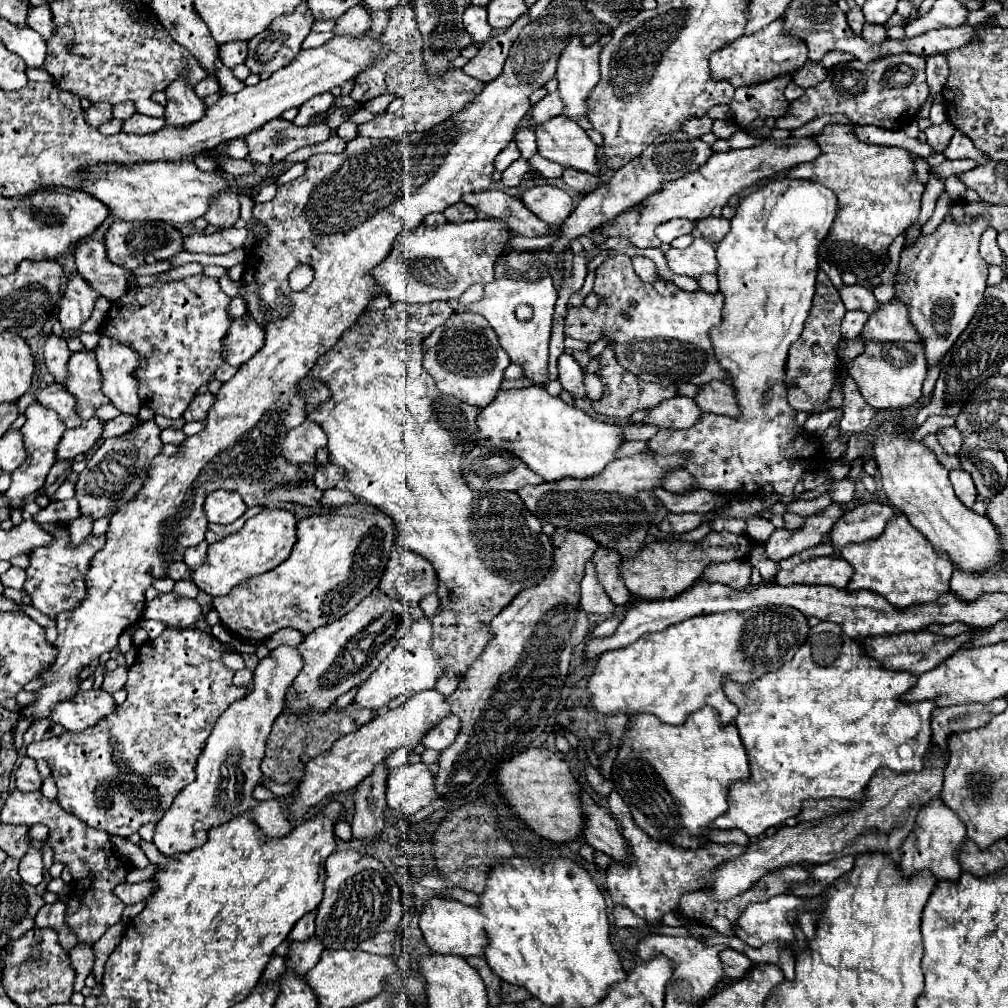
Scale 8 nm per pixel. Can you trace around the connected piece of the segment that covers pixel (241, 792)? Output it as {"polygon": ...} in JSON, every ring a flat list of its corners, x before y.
{"polygon":[[279,646,267,658,259,662,253,672,253,690,243,698,233,702,217,720,207,746,197,762,197,778,191,782,173,802,173,806,157,822,153,844,163,856,175,856,181,852,191,852,207,842,207,832,235,816,249,812,251,820,267,838,283,838,291,832,293,824,281,812,281,804,275,800,255,800,253,790,261,782,261,760,265,756,265,740,271,734,275,718,283,712,283,696,299,670,303,660,297,648]]}

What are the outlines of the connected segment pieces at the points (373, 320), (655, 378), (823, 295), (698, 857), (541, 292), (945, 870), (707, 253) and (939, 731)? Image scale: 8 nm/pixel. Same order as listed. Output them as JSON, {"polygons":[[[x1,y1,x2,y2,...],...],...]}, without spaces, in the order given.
{"polygons":[[[391,302,391,306,385,308,383,312,369,310,367,314,371,314,371,316,361,316,361,322,357,318,357,322,343,334,343,338,335,344,335,348,325,352,317,360,317,364,311,368,311,372,307,374,307,378,323,382,329,388,331,396,329,396,329,400,323,402,323,406,319,406,315,412,307,412,305,416,307,416,307,420,323,426,323,432,327,434,327,440,329,440,327,442,329,460,343,468,343,480,339,480,337,488,349,490,359,500,381,508,387,516,391,516,395,520,395,526,399,532,395,542,415,550,417,554,421,554,423,558,427,558,433,564,433,568,437,572,437,578,439,578,439,592,437,592,437,596,439,596,439,612,431,620,431,624,433,624,431,648,435,648,435,654,439,656,439,664,443,664,443,670,445,670,445,674,437,680,435,690,445,694,445,696,449,696,457,688,457,682,449,682,449,678,461,678,469,670,469,666,479,658,479,654,483,652,485,644,491,640,489,622,493,620,493,616,497,616,503,608,507,608,507,604,511,604,511,600,515,598,515,594,519,590,525,590,525,588,531,588,531,586,539,584,543,580,543,576,549,572,551,562,553,562,553,546,551,546,551,538,543,534,541,522,531,512,527,512,525,504,519,500,519,496,515,492,493,492,493,490,479,492,479,490,471,490,465,484,463,476,461,476,463,454,469,452,475,446,475,434,477,434,477,422,475,420,477,420,479,408,469,406,469,404,465,404,465,402,461,402,461,400,457,400,453,396,441,394,439,388,435,386,435,380,423,370,423,340,453,314,453,308,447,306,447,304,439,304,439,302,435,302,435,304]],[[615,254,597,268,593,292,599,300,595,310,589,310,587,306,569,308,565,318,567,336,587,344,605,336,617,362,643,382,667,386,679,386,683,382,701,386,711,380,727,382,727,374,717,364,709,340,711,328,721,322,723,296,719,292,685,292,663,278,643,282,635,274,627,254]],[[819,270,811,312,805,320,801,338,791,346,789,358,787,358,785,384,789,390,789,404,795,410,805,410,805,412,811,412,811,410,825,412,827,410,827,398,829,398,831,388,835,386,837,366,841,362,837,356,837,342,841,340,843,316,845,316,845,306,839,298,837,288,831,284,829,276,823,270]],[[615,790,608,797,609,810,619,820,623,838,627,840,627,848,631,848,631,864,619,864,611,862,607,868,607,890,615,904,621,904,635,912,639,918,647,922,661,922,661,918,667,912,673,912,679,904,681,894,701,890,703,888,703,876,711,876,711,872,717,868,717,864,725,860,733,860,741,856,747,846,737,844,715,844,707,842,695,850,685,848,673,848,673,844,667,844,663,840,651,840,633,820,629,808,625,806,623,798]],[[541,270,541,280,537,282,531,282,531,280,509,280,509,278,499,278,499,280,493,280,491,284,485,286,485,296,483,300,471,304,471,306,461,306,457,312,461,310,473,310,473,312,479,312,481,316,485,316,489,320,489,324,493,326,493,330,497,332,499,336,499,344,501,348,509,354,509,360,513,364,519,364,523,368,523,376,529,378,533,384,541,384,545,386,549,382,547,378,547,368,549,368,549,334,551,334,551,320,553,320,553,306,555,306,555,300,557,300,557,290,553,288,553,282,547,274,547,270]],[[935,798,927,802,915,822,915,828,911,834,905,838,905,842,899,848,899,866,905,874,913,874,919,870,931,870,939,880,957,880,961,874,961,864,959,864,959,852,963,850,965,844,965,824,943,804,941,798]],[[695,238,693,244,687,246,685,250,671,248,667,252,667,262,675,274,685,274,685,276,693,276,693,278,697,278,705,272,717,270,715,248,703,238]],[[1007,698,993,700,989,704,963,704,951,708,935,708,931,726,933,726,933,744,945,750,945,740,955,732,967,732,983,728,991,722,991,716,1007,708]]]}

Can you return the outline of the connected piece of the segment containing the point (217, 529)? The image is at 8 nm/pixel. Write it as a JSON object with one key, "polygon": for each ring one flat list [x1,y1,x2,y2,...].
{"polygon":[[245,512,245,514,243,514,239,520,235,520,233,524,227,524,227,526,223,526,223,524,209,524,207,534,205,534,207,542,209,542,209,544,213,544,213,542,223,540,225,536,229,536,229,534,233,534,233,532,241,530,241,528,243,528,243,524,245,524,249,518,251,518,251,516,247,516,247,512]]}

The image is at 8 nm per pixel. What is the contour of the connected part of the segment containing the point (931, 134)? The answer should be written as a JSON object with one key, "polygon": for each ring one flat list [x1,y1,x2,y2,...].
{"polygon":[[943,122,943,124,939,124,939,126,931,126,931,128,925,130,927,144,929,144,935,152,939,152,939,154,943,154,943,150,949,146,953,134,955,134,955,128,953,128,949,122]]}

